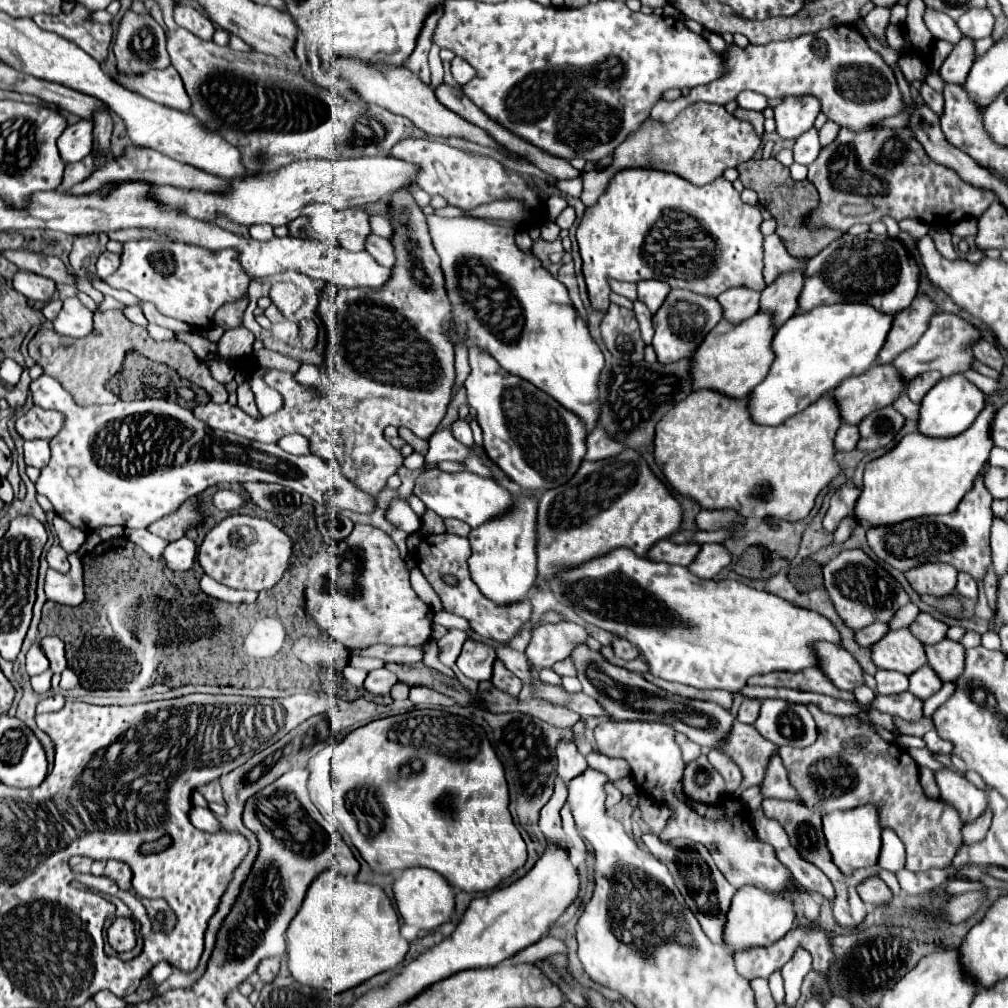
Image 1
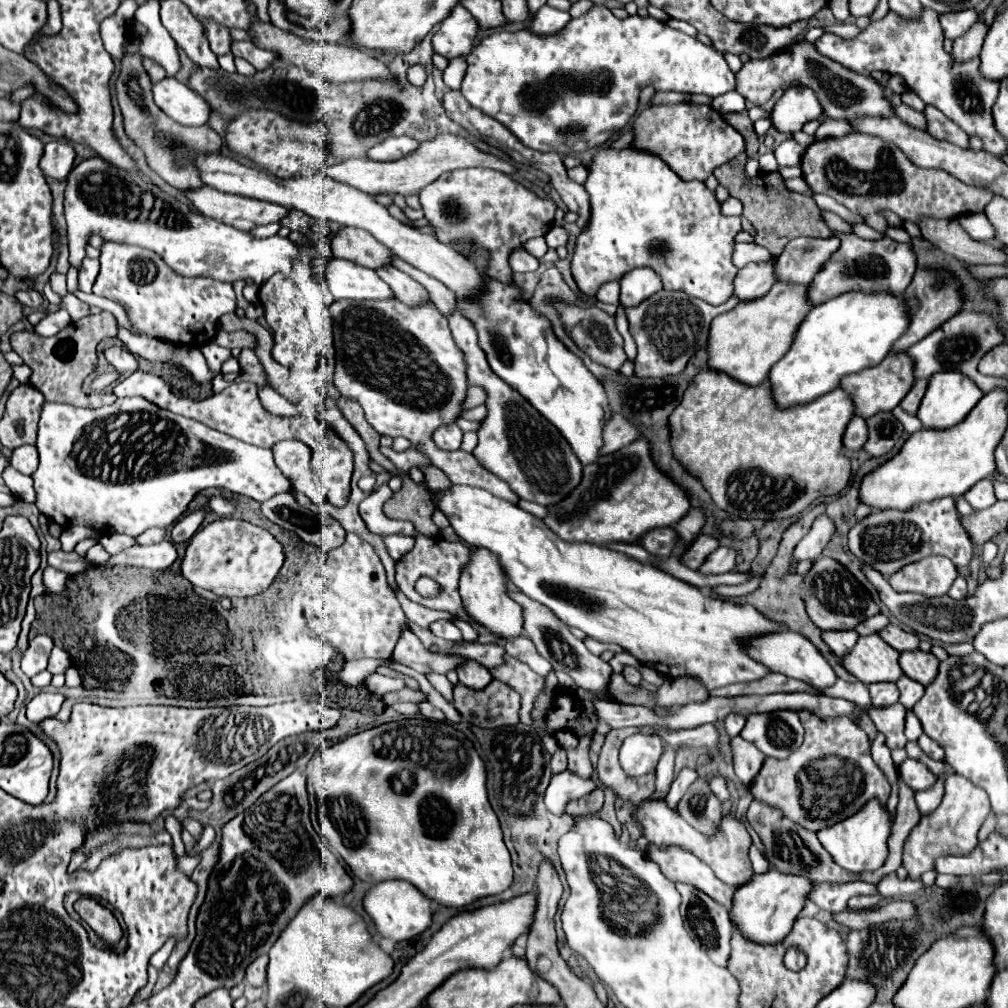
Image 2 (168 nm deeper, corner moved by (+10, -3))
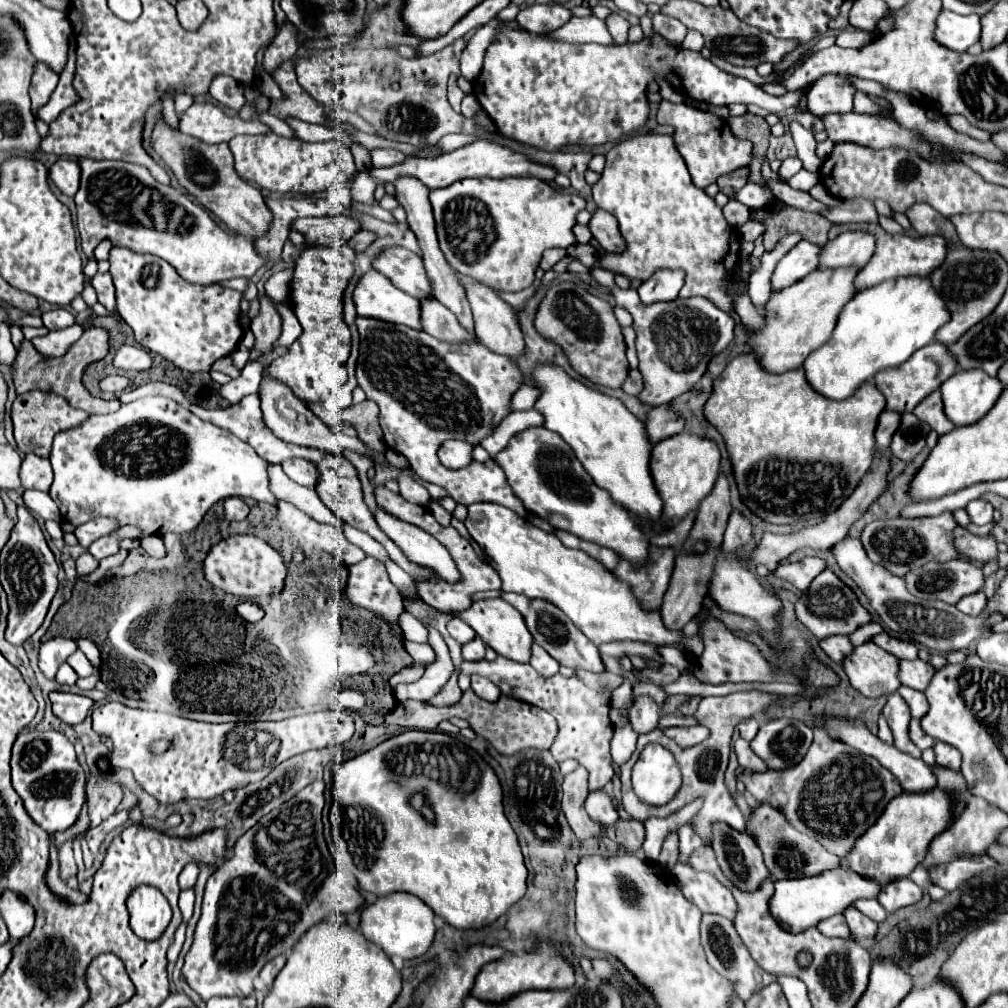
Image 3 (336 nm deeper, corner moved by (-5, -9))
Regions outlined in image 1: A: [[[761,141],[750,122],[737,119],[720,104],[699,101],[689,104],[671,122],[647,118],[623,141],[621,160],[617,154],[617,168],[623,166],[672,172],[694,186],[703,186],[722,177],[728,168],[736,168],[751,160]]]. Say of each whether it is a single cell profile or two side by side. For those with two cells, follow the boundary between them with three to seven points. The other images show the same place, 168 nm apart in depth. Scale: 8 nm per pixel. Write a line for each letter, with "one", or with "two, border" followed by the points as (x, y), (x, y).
A: one

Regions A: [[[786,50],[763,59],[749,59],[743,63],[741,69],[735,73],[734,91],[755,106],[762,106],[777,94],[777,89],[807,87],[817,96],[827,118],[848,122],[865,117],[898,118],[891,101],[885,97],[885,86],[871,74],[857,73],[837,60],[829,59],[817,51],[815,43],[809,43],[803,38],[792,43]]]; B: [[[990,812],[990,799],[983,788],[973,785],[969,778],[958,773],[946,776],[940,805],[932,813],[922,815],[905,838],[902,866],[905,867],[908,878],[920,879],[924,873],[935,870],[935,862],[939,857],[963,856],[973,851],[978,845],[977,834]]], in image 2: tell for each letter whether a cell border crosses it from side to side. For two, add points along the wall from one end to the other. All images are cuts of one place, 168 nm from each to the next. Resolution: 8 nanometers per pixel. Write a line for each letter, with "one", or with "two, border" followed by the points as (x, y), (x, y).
A: one
B: one

